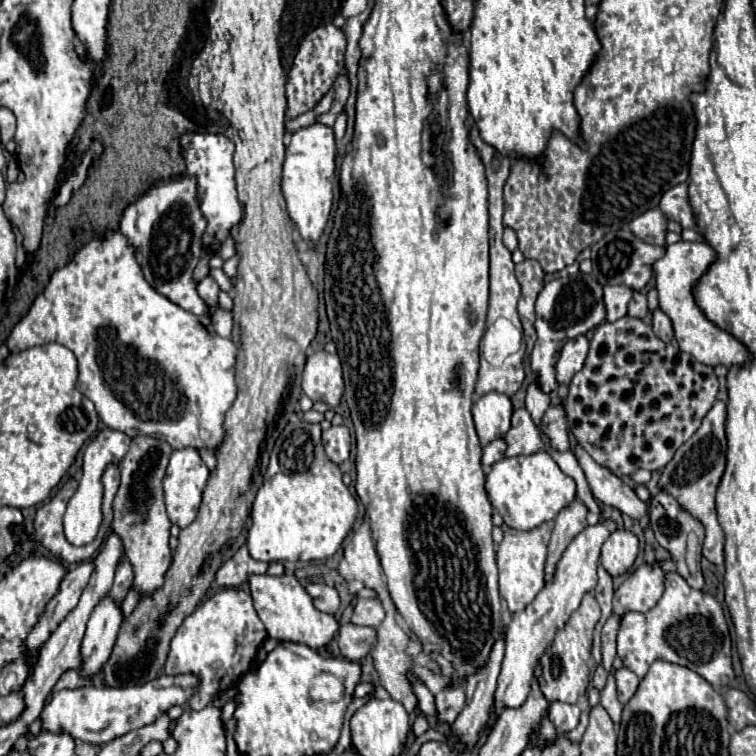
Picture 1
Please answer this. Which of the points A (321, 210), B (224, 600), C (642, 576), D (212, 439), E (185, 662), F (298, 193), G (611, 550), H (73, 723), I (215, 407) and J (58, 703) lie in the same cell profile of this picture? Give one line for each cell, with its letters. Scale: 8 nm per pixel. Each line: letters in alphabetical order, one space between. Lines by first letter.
A F
B E
C
D I
G
H J

